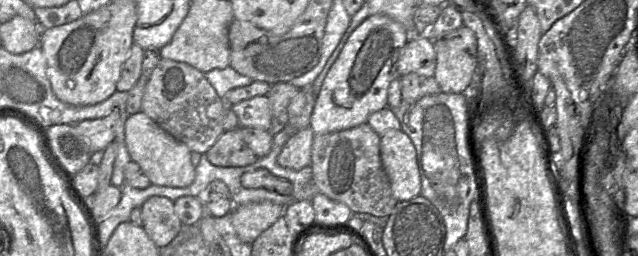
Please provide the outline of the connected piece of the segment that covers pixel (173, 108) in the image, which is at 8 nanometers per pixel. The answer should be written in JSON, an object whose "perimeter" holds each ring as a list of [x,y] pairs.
{"perimeter":[[[161,58],[146,84],[141,111],[192,152],[206,154],[225,132],[223,118],[227,107],[227,103],[219,97],[204,73],[186,63]]]}

